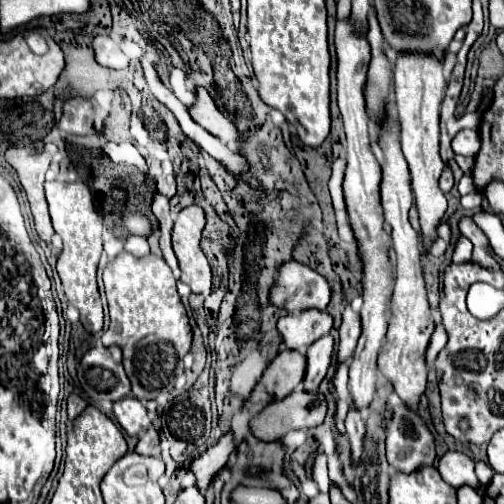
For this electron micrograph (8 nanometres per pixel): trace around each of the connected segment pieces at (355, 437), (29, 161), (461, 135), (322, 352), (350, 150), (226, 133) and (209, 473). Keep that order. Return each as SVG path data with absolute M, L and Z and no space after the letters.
M350 407L346 417L346 433L350 439L350 447L352 447L352 459L354 463L358 463L358 457L362 453L362 437L364 437L364 421L360 411Z
M12 145L6 149L6 161L18 173L18 179L20 179L20 183L28 195L30 207L32 207L36 231L38 231L40 239L44 239L44 241L50 241L50 237L54 235L50 215L48 215L48 205L44 199L44 173L50 165L54 151L56 151L54 145L48 145L42 151L32 149L32 147L18 147L18 145Z
M462 129L453 138L451 147L454 153L458 153L458 155L470 155L470 157L474 157L478 153L478 149L480 149L478 133L470 131L470 129Z
M326 335L310 345L306 353L306 375L302 381L306 393L318 393L318 385L324 379L328 365L330 365L332 347L334 347L332 335Z
M348 21L336 23L336 35L334 35L334 47L336 47L336 81L338 81L338 107L344 121L346 131L346 173L344 173L344 199L346 199L346 211L348 221L358 245L360 261L362 261L362 287L364 287L364 305L360 311L362 319L362 335L358 339L358 347L354 351L354 359L350 363L350 397L354 407L364 409L374 399L376 383L380 379L378 373L378 353L384 345L386 329L388 329L388 307L392 299L392 283L394 283L394 253L392 253L392 241L390 235L382 229L384 217L382 217L382 197L378 197L378 185L382 183L382 167L376 161L372 149L370 149L370 127L368 127L368 115L364 105L362 87L366 81L366 69L370 61L370 47L366 37L352 35L352 27Z
M196 87L196 101L188 107L188 113L200 127L204 127L208 133L228 143L230 147L238 141L238 131L234 123L222 109L216 107L214 99L204 87Z
M228 431L226 435L222 435L218 439L216 445L208 447L198 459L192 461L190 469L196 473L196 485L198 489L204 489L212 483L212 479L218 475L218 471L226 465L230 453L236 449L236 443L234 443L234 433Z

